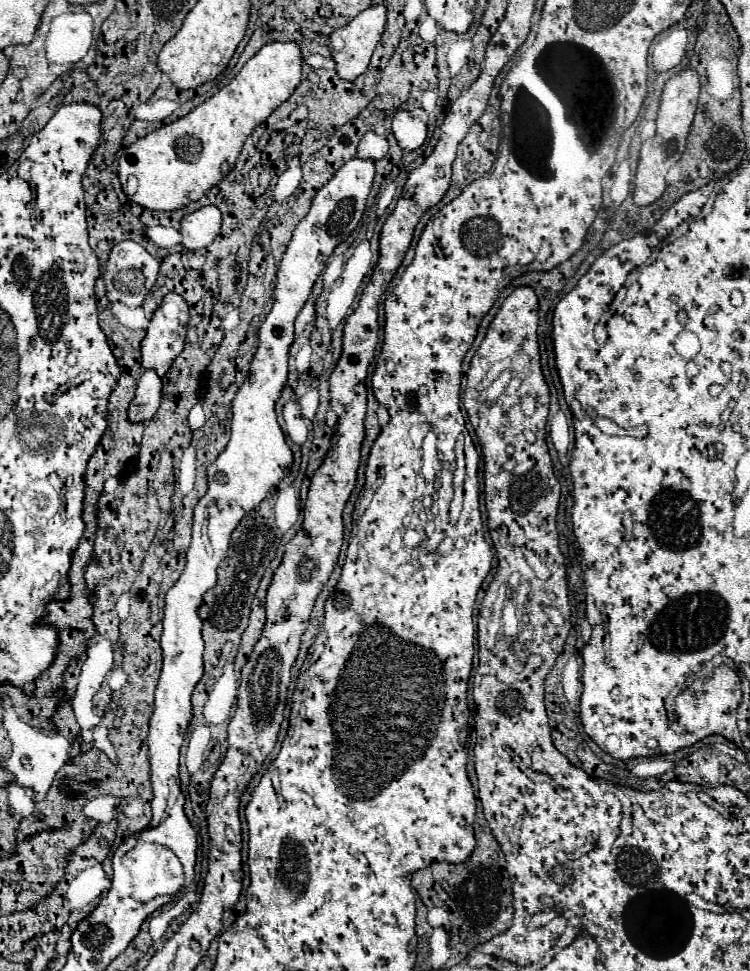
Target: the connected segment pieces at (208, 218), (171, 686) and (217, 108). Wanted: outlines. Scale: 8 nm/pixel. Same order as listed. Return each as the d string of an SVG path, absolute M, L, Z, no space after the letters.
M206 205L186 215L180 225L182 225L180 233L182 233L184 247L206 247L220 233L222 213L216 205Z
M354 157L346 161L332 179L316 193L308 215L298 223L292 241L278 265L278 279L274 289L274 307L266 315L258 333L258 351L250 365L250 375L238 389L232 403L232 435L220 457L208 465L208 493L194 509L192 545L188 549L188 563L176 585L166 593L164 631L160 637L164 651L164 667L156 687L154 715L150 719L150 777L152 777L152 821L150 827L138 833L140 841L150 841L172 849L182 865L196 865L196 831L184 815L184 801L168 801L178 775L180 747L188 723L192 721L190 695L204 673L204 641L198 607L208 589L217 583L217 567L224 559L232 531L242 517L254 509L266 493L292 467L292 449L276 421L274 405L288 381L288 349L294 341L294 321L304 303L310 298L312 285L324 269L328 255L340 245L358 225L374 179L374 161Z
M272 41L248 59L232 83L214 97L124 149L118 159L118 177L128 199L152 211L174 211L198 201L230 173L254 127L264 123L294 93L302 81L300 65L302 55L294 41Z

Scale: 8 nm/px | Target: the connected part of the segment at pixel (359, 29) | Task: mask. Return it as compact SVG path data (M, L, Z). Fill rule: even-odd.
M372 5L372 7L364 9L362 13L358 13L348 25L336 29L330 35L330 53L332 53L332 59L336 61L336 73L342 79L354 81L358 75L362 75L368 69L372 51L384 33L384 25L386 25L386 7L384 5Z

